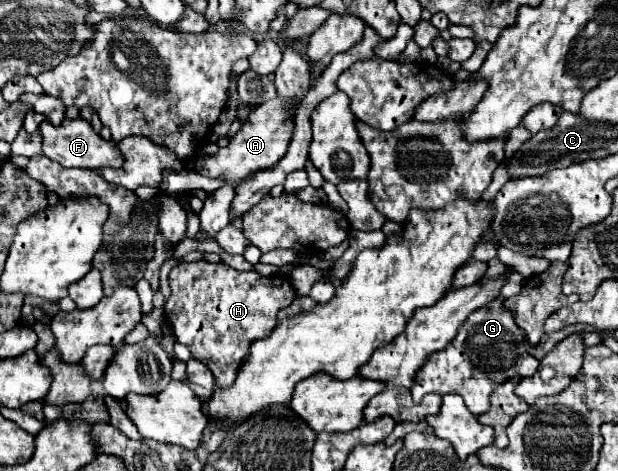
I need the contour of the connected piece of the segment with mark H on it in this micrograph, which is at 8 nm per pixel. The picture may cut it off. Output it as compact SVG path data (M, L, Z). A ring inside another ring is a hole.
M187 262L169 274L171 298L165 302L165 316L175 338L191 350L195 360L205 362L215 376L215 384L231 386L241 362L249 356L251 342L265 338L277 324L277 314L295 300L295 288L285 274L261 276L259 272L239 272L227 264Z

